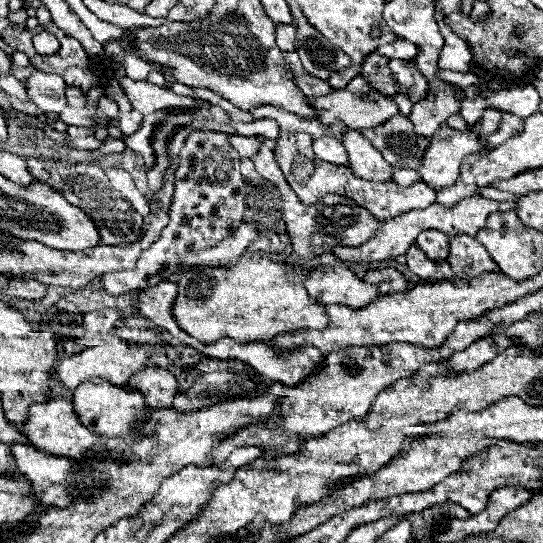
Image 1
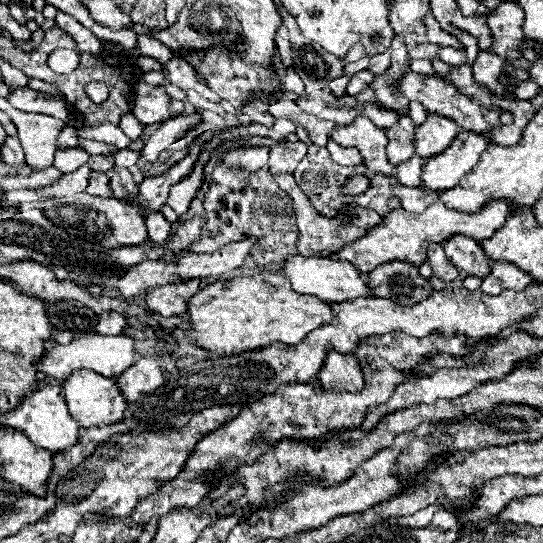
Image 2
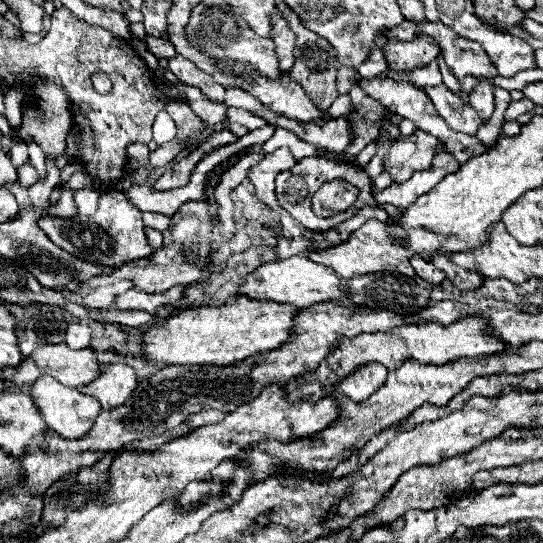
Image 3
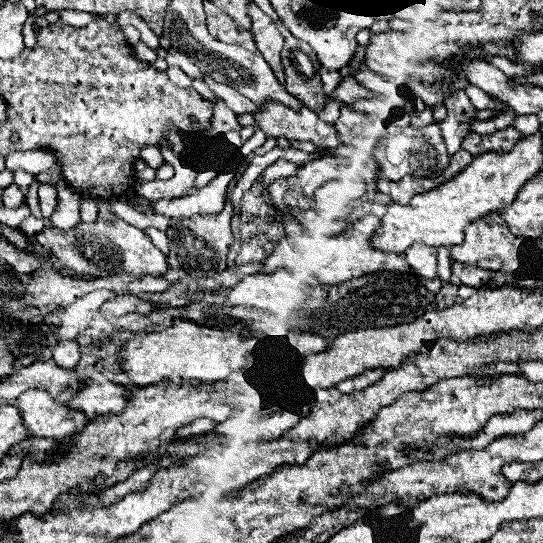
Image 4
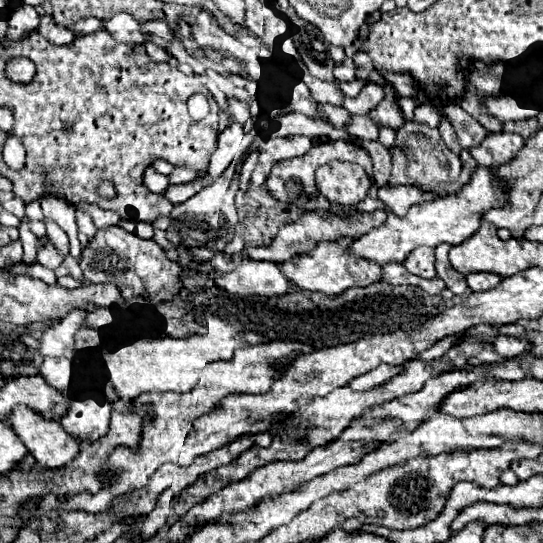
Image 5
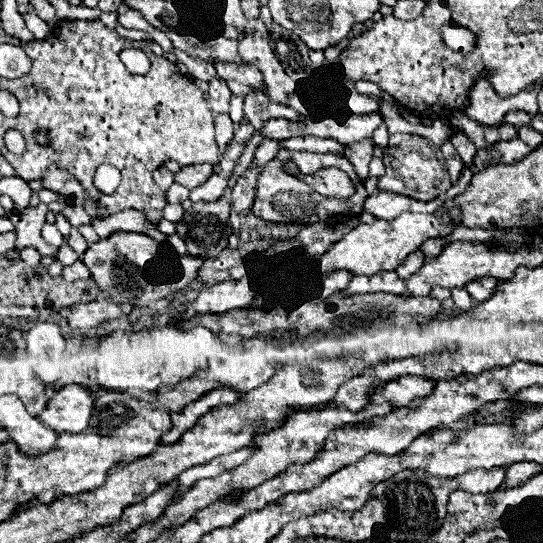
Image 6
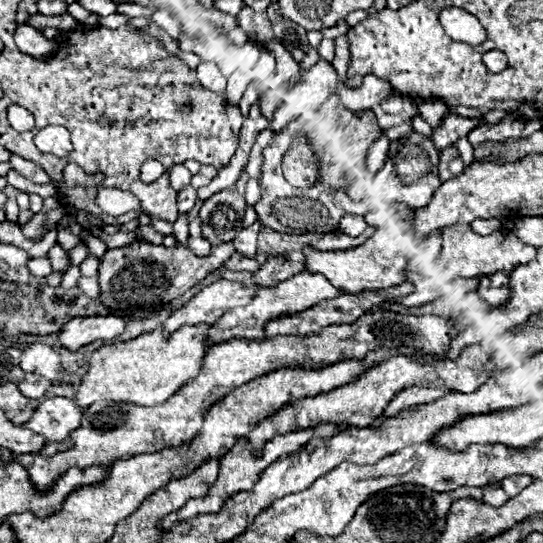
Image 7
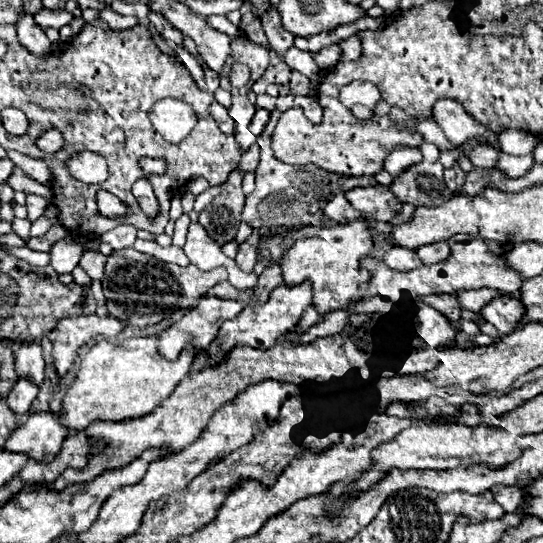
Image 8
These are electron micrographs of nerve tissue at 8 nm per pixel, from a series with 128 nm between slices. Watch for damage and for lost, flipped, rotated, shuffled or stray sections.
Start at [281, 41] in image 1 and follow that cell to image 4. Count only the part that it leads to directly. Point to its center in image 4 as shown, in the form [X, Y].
[270, 41]

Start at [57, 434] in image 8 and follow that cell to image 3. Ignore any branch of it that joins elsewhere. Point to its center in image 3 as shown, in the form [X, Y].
[117, 383]

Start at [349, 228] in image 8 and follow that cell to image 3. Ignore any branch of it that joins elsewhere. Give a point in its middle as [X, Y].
[461, 207]

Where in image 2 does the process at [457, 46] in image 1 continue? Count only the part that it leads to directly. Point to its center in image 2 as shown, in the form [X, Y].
[457, 58]

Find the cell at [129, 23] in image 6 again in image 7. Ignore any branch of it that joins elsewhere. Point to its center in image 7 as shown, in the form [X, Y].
[167, 24]

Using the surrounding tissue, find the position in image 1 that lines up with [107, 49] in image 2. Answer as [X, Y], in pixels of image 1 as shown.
[102, 38]

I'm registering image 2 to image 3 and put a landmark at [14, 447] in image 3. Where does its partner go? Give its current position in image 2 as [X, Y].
[30, 437]

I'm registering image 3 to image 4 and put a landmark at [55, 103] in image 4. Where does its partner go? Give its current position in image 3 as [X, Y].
[60, 98]

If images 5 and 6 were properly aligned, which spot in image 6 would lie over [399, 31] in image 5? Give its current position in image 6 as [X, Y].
[389, 44]

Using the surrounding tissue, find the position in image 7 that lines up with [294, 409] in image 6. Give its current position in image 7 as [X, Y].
[292, 410]

